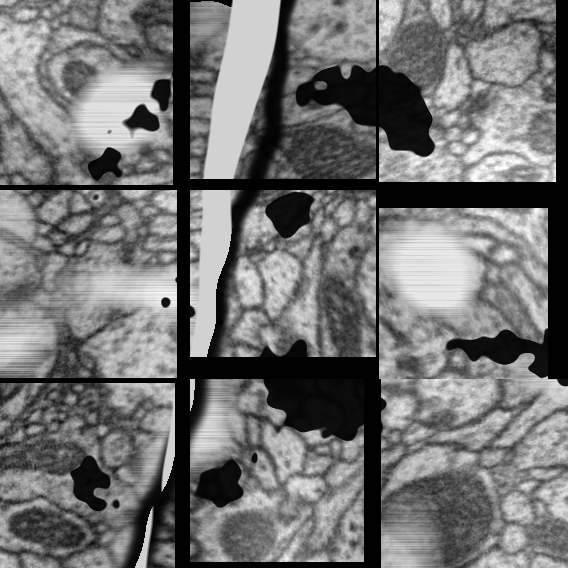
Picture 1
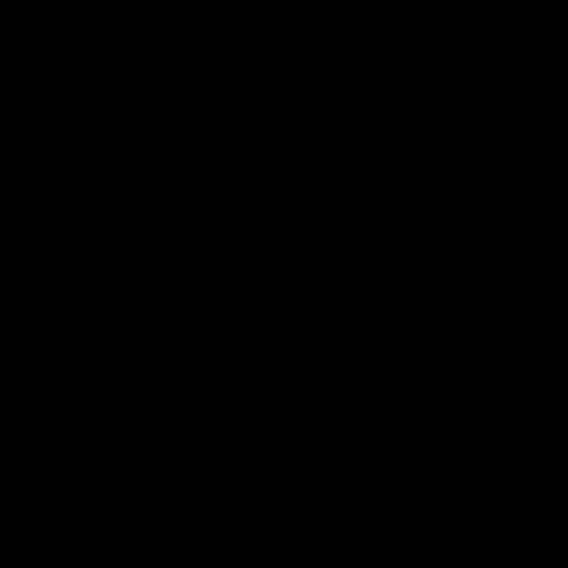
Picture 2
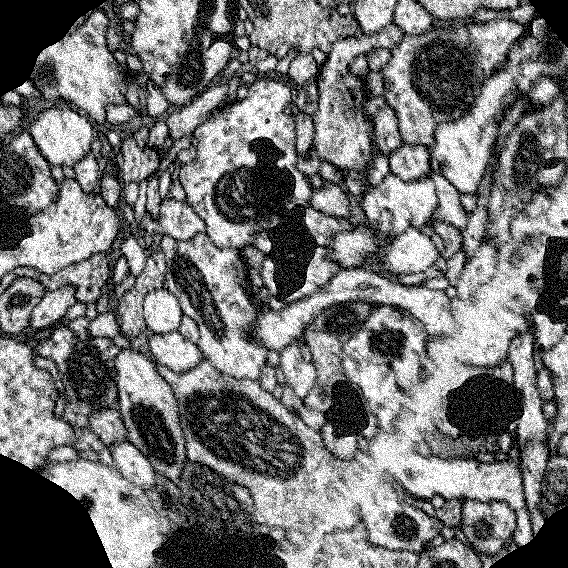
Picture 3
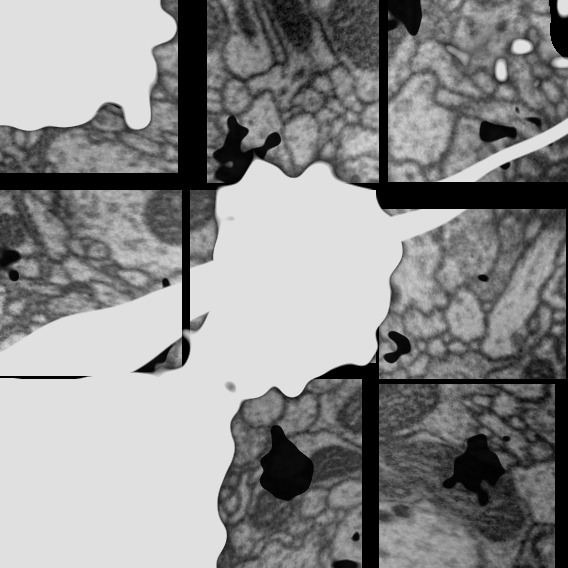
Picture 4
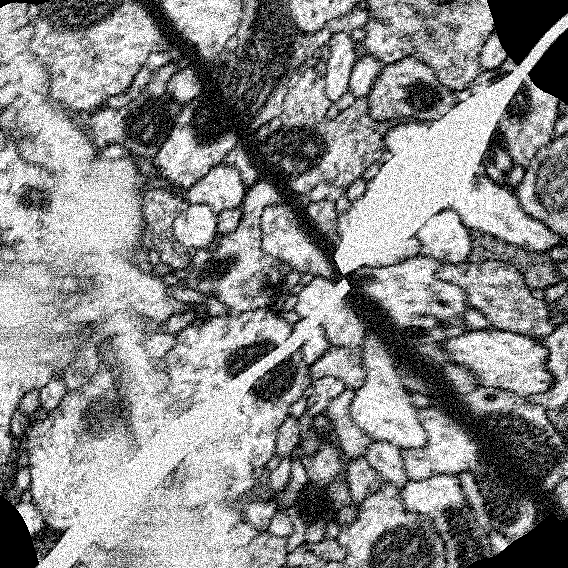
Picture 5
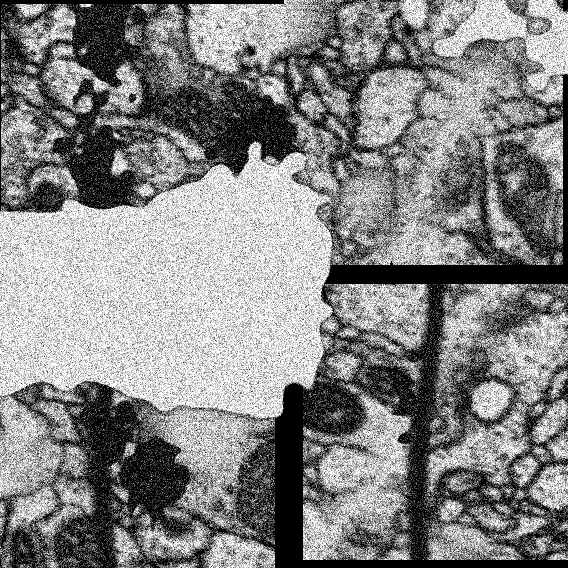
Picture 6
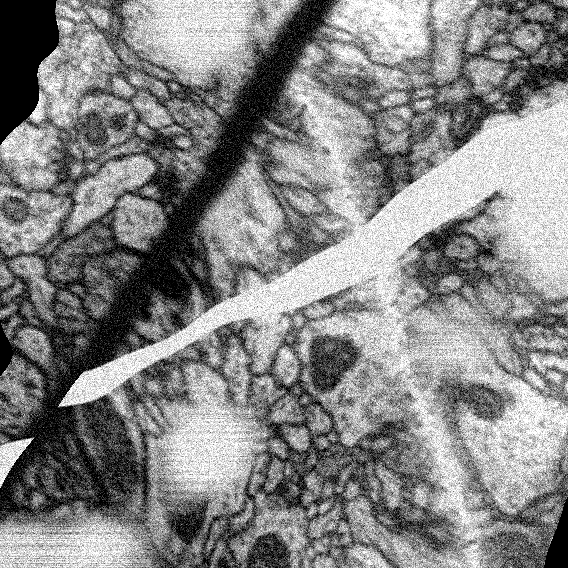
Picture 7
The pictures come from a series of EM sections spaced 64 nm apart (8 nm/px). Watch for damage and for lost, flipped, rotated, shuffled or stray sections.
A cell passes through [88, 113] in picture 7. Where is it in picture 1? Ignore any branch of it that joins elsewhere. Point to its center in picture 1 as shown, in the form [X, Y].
[514, 177]

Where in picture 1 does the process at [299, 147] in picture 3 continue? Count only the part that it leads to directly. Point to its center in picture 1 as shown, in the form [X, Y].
[162, 420]

